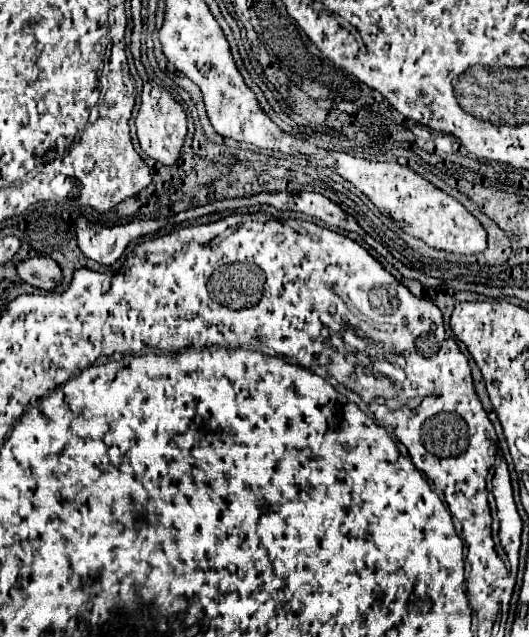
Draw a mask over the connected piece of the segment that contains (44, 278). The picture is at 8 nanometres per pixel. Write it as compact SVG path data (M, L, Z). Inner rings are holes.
M36 256L36 258L20 262L18 274L26 284L46 290L46 292L52 290L52 284L62 282L62 270L60 270L58 262L54 262L52 258L46 258L46 256Z

